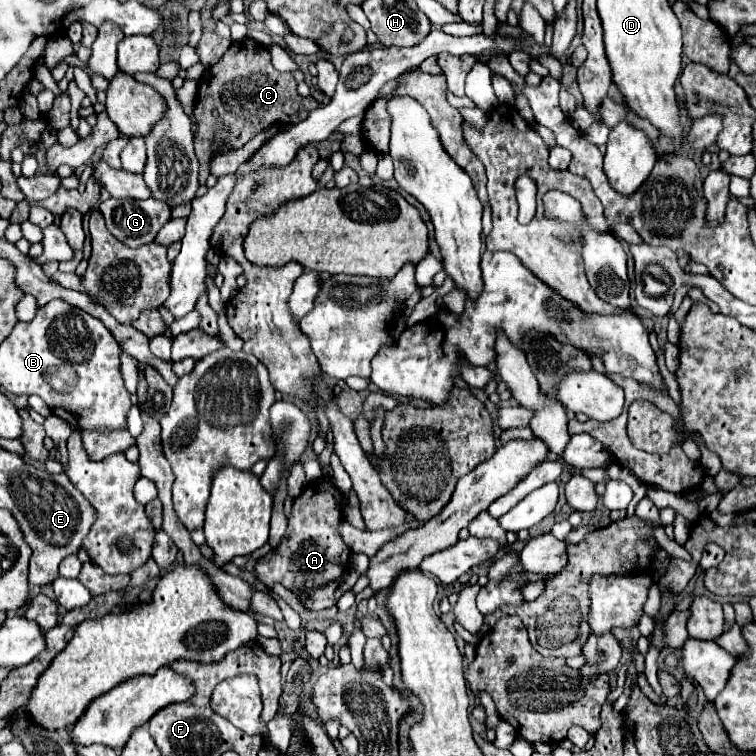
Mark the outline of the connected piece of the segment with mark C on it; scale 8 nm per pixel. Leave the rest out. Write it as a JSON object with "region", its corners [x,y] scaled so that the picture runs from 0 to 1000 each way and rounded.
{"region":[[[320,52],[304,60],[304,65],[299,67],[299,73],[280,89],[272,91],[272,104],[267,99],[265,110],[262,110],[262,131],[259,131],[259,142],[257,142],[257,160],[259,160],[259,181],[257,181],[257,197],[259,197],[259,208],[265,213],[265,242],[272,242],[278,226],[275,226],[275,210],[278,210],[278,173],[291,173],[294,179],[302,184],[304,181],[304,192],[310,197],[323,194],[333,181],[339,181],[344,173],[360,168],[360,165],[392,165],[397,160],[402,160],[410,147],[421,144],[423,136],[415,128],[397,128],[392,120],[392,107],[386,102],[386,97],[370,97],[360,89],[357,83],[357,70],[339,57],[336,52]]]}

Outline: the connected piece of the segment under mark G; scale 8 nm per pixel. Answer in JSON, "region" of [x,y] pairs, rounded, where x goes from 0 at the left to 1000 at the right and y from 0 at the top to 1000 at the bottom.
{"region":[[[143,263],[132,271],[143,306],[169,327],[201,321],[217,295],[225,292],[228,274],[212,263]]]}

